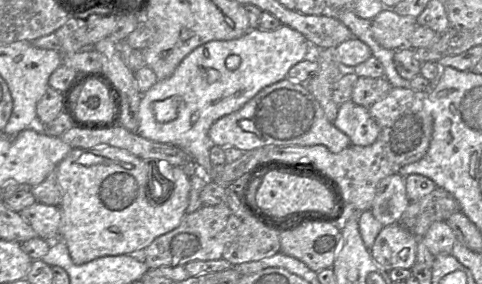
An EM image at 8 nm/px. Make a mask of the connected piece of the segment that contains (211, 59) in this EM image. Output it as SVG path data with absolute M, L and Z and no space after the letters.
M282 24L277 29L271 31L265 31L259 28L250 29L243 36L236 39L213 40L205 44L202 44L197 48L195 48L192 52L190 52L180 62L180 64L177 66L174 73L169 78L166 78L164 80L158 80L156 84L154 84L149 90L143 93L139 105L139 126L137 129L137 134L155 142L171 144L182 148L189 154L195 166L203 174L210 174L211 169L213 168L209 156L210 148L213 144L211 144L208 135L211 125L221 117L239 110L245 103L247 103L250 99L252 99L263 88L270 86L276 82L279 82L280 80L285 79L287 77L287 73L290 70L290 68L295 64L297 64L298 62L302 60L317 61L317 50L320 49L324 49L324 48L313 47L301 33L284 24Z

